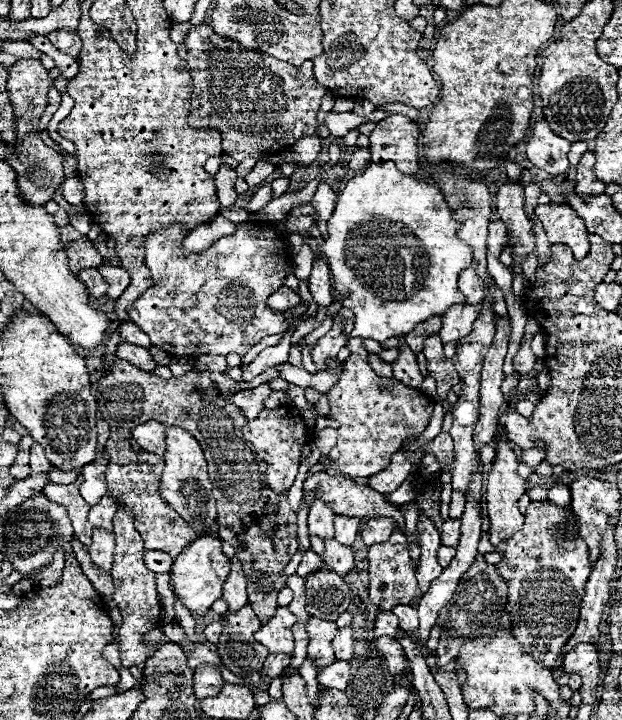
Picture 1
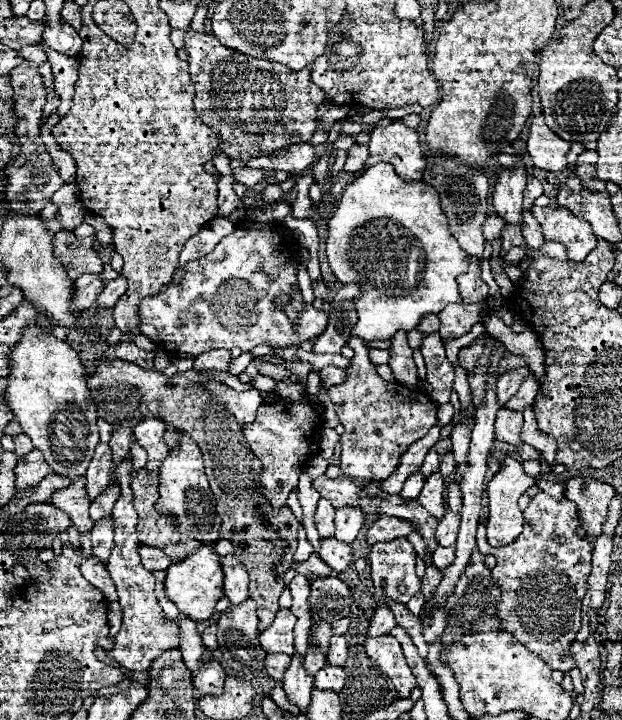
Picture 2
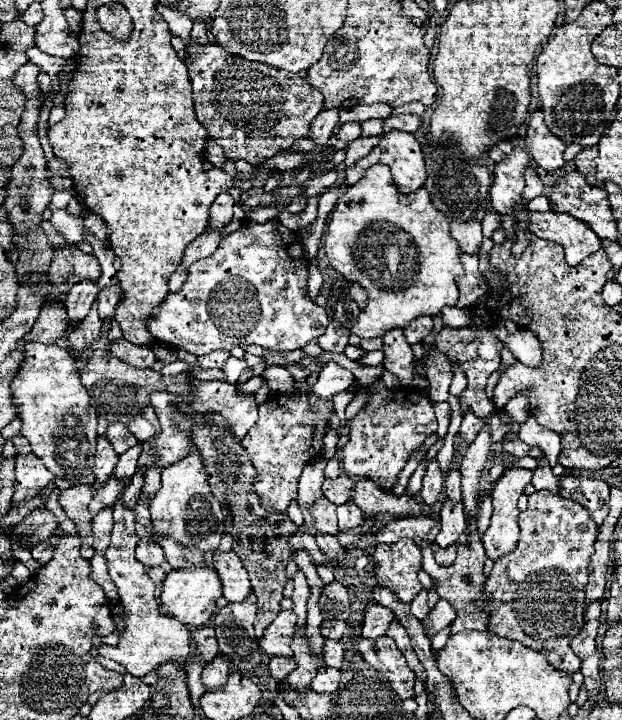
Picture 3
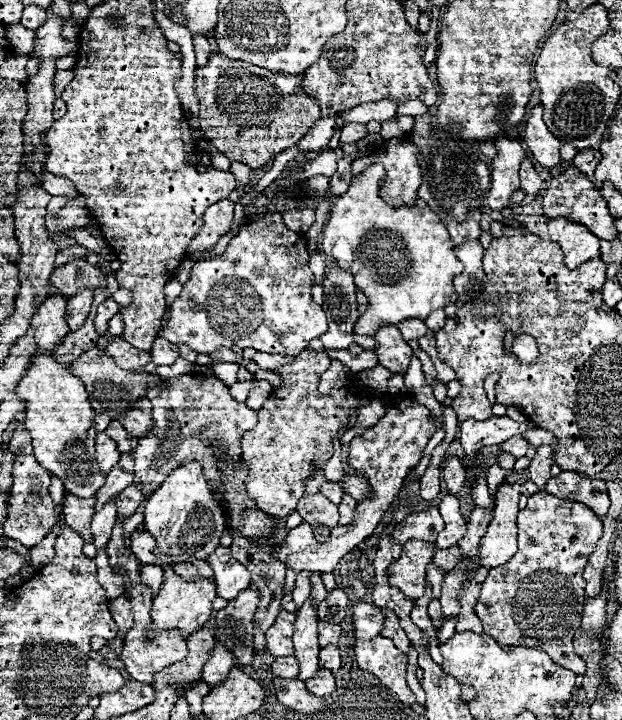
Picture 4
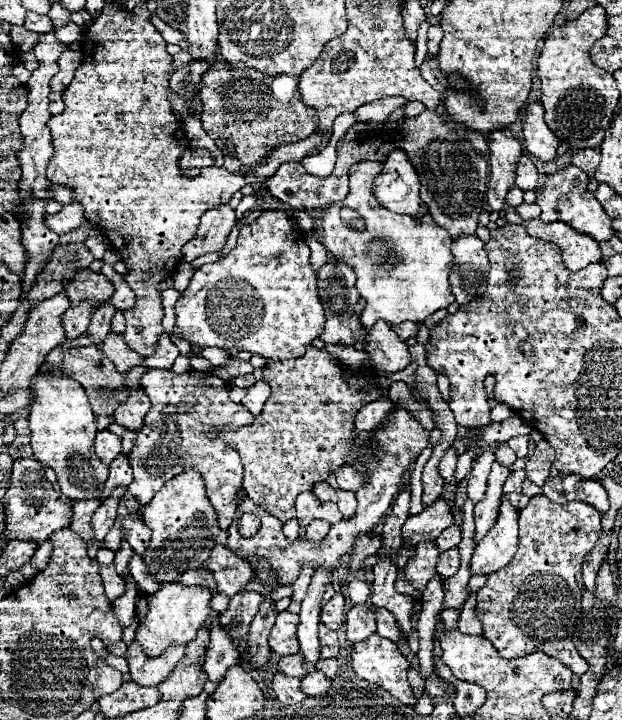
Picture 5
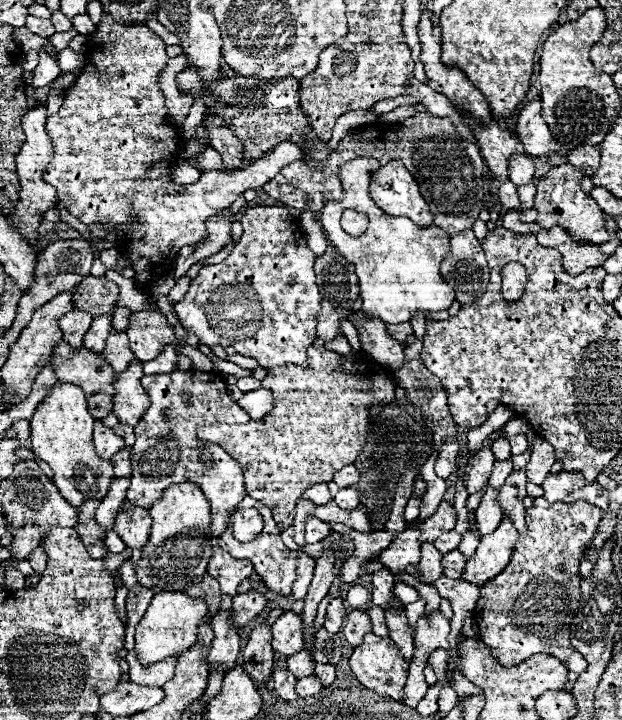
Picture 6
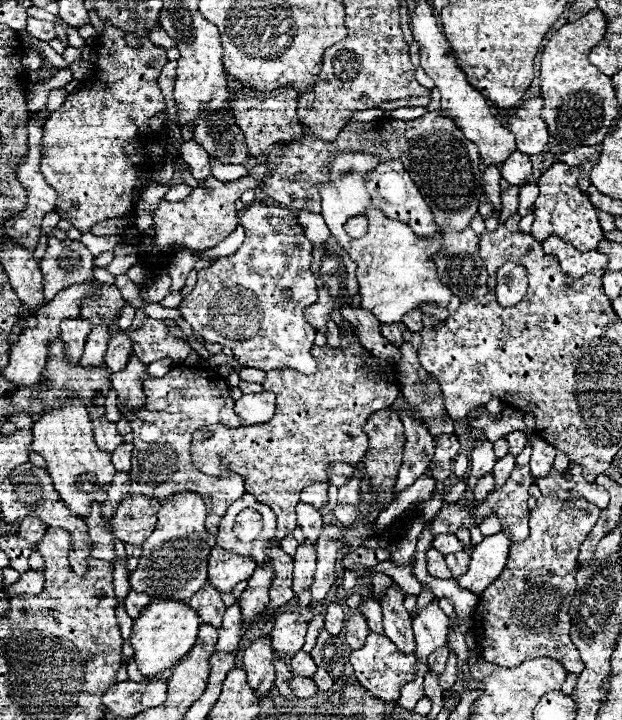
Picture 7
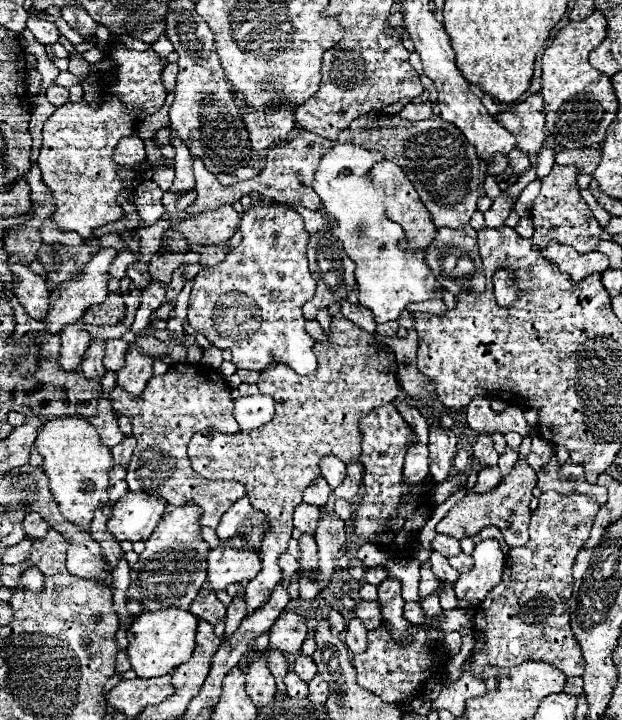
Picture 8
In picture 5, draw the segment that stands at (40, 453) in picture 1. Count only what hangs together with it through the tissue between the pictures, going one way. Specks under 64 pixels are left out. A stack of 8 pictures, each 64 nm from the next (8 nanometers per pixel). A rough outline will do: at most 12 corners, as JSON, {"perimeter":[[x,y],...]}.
{"perimeter":[[34,458],[14,460],[4,496],[10,540],[42,542],[70,524]]}

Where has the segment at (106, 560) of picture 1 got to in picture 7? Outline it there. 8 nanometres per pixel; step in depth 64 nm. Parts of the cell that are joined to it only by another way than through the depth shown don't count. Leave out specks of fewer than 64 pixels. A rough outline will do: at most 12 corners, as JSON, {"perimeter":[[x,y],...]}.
{"perimeter":[[114,474],[102,520],[108,524],[122,498],[130,492],[130,474]]}

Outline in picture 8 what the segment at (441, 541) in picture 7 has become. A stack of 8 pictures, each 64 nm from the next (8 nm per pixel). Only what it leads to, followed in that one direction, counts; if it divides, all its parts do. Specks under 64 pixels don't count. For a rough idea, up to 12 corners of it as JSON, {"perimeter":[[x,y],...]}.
{"perimeter":[[436,534],[432,550],[446,558],[462,552],[460,540]]}

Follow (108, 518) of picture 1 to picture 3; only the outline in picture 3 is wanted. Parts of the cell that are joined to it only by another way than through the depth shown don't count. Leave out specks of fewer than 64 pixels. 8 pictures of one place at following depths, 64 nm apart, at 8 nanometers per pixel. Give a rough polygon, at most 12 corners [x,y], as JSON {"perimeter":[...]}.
{"perimeter":[[114,474],[94,494],[90,514],[100,514],[106,506],[116,502],[124,488]]}

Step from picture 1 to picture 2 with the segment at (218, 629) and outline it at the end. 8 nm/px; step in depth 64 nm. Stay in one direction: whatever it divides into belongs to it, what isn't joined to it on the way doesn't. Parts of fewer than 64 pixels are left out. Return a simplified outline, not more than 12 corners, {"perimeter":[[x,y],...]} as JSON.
{"perimeter":[[216,624],[202,632],[202,642],[210,652],[218,648]]}

